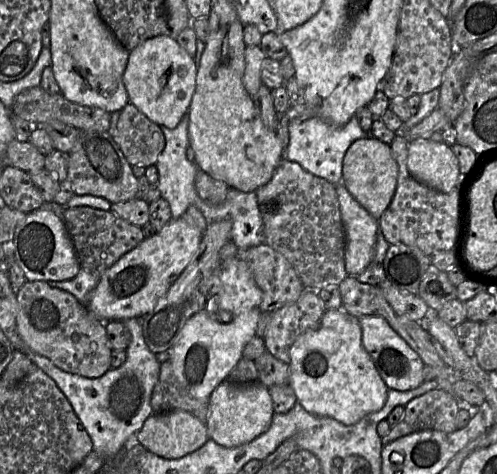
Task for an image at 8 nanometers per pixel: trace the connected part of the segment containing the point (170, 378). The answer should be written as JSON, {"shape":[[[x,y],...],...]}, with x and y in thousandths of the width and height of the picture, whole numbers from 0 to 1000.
{"shape":[[[342,757],[324,762],[320,802],[306,827],[304,854],[310,871],[366,865],[408,890],[416,884],[419,850],[396,844],[362,812]]]}

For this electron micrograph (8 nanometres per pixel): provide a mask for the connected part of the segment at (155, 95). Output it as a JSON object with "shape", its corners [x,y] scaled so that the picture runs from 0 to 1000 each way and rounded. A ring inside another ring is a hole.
{"shape":[[[314,76],[260,108],[247,156],[260,215],[320,266],[352,270],[376,241],[394,186],[398,137],[350,80]]]}

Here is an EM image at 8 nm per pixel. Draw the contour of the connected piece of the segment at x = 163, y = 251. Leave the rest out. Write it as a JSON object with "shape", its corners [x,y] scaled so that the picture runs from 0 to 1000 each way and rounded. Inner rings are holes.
{"shape":[[[366,458],[344,462],[324,485],[292,502],[201,582],[179,624],[175,650],[209,679],[252,677],[302,660],[384,553],[408,494],[408,487]]]}

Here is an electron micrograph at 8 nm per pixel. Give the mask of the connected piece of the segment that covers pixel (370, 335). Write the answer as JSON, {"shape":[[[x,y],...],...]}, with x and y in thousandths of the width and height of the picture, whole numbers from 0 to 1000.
{"shape":[[[732,667],[722,673],[728,728],[744,749],[759,783],[783,821],[829,823],[847,812],[853,766],[845,751],[765,667]]]}

